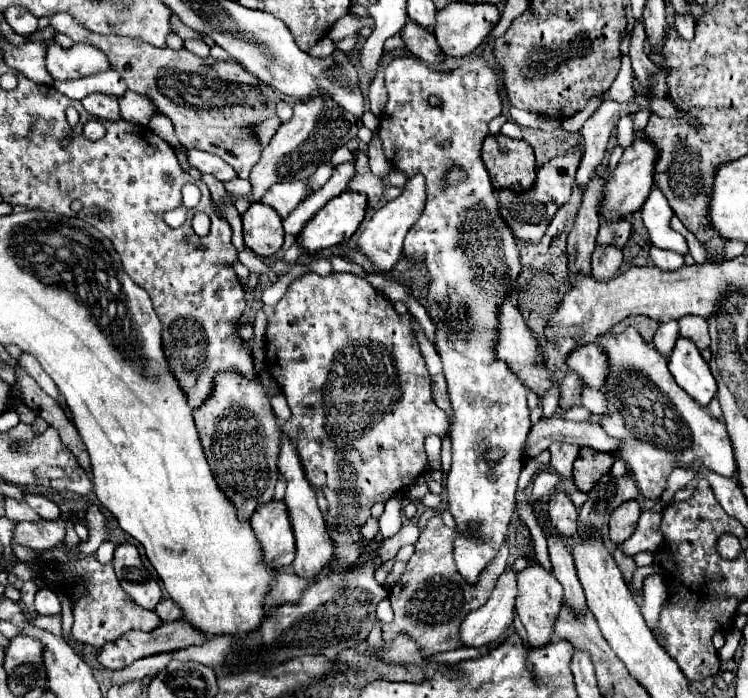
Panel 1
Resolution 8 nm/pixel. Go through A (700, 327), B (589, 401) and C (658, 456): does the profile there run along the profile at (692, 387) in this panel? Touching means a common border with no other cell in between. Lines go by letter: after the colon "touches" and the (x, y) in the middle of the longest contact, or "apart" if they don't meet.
A: touches (692, 340)
B: apart
C: touches (681, 387)

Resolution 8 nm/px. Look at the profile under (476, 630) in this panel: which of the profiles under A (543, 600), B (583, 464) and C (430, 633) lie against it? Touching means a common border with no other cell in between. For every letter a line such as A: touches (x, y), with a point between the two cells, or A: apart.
A: touches (516, 590)
B: apart
C: touches (478, 607)

